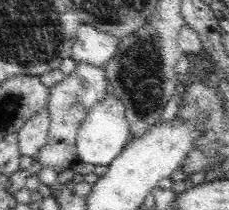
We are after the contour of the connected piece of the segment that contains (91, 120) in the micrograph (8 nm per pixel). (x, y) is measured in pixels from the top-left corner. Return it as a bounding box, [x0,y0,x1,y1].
[76,92,133,166]

